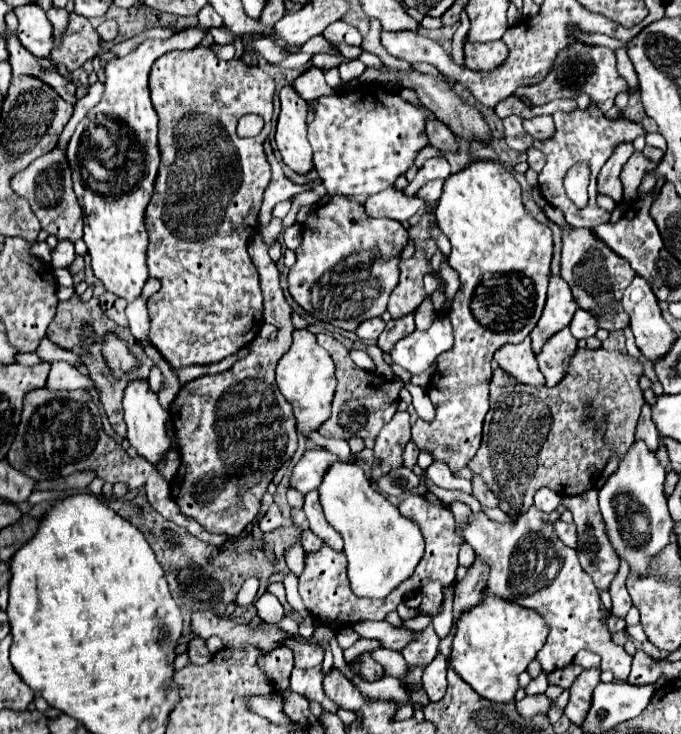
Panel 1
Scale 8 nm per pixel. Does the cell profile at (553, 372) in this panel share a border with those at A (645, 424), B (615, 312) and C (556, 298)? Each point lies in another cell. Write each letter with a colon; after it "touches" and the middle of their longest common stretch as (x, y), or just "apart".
A: apart
B: apart
C: touches (549, 337)

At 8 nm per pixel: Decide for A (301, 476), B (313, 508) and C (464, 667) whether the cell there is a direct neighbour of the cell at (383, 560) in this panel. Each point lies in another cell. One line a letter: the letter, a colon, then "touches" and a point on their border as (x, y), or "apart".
A: touches (325, 471)
B: touches (328, 522)
C: apart

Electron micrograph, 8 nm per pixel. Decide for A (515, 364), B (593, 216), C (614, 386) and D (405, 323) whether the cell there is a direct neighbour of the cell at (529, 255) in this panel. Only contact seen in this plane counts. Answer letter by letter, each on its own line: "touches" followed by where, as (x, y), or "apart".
A: touches (508, 343)
B: apart
C: touches (484, 418)
D: apart

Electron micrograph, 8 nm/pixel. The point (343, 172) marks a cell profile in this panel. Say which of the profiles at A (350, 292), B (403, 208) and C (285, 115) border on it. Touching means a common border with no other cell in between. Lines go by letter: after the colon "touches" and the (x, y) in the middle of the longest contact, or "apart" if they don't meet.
A: touches (346, 195)
B: touches (378, 191)
C: touches (310, 145)

